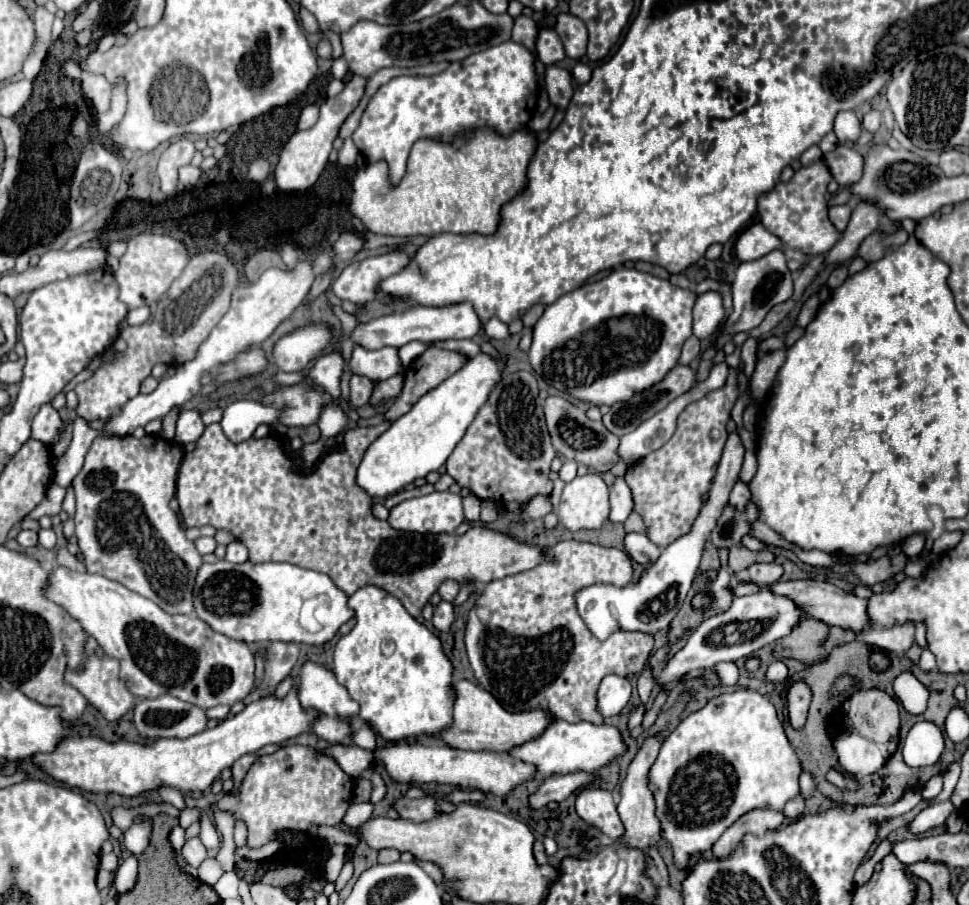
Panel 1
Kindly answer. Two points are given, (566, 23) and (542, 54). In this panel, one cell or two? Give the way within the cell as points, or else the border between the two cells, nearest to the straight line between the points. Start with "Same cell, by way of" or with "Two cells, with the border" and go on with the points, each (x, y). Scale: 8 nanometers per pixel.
Two cells, with the border (554, 29), (555, 32), (557, 32), (557, 34), (559, 35), (561, 42), (563, 43), (566, 56)

